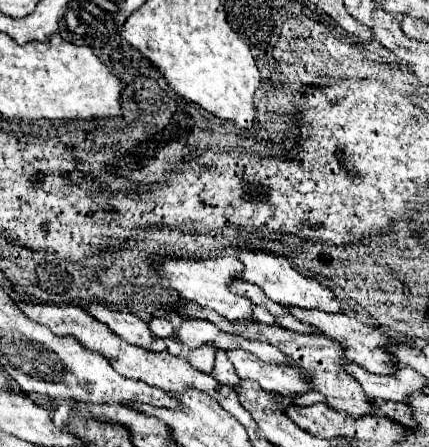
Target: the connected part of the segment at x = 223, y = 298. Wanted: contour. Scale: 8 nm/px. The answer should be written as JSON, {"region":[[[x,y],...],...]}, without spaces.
{"region":[[[212,257],[204,261],[192,261],[192,259],[170,259],[164,263],[164,273],[172,283],[172,289],[176,289],[184,299],[196,301],[202,307],[208,307],[228,319],[234,321],[254,321],[252,309],[254,303],[248,297],[236,295],[232,291],[232,283],[238,281],[236,275],[242,271],[242,263],[236,257]]]}

